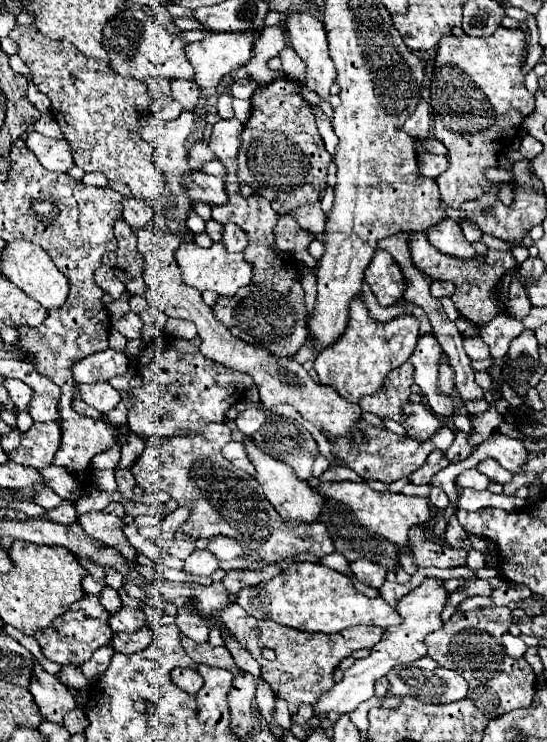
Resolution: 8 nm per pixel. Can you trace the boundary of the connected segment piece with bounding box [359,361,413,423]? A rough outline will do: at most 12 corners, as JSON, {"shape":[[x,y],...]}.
{"shape":[[407,361],[385,379],[385,389],[359,405],[379,419],[401,423],[409,401],[413,367]]}

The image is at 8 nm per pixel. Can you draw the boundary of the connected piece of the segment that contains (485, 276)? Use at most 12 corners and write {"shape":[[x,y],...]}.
{"shape":[[411,233],[413,263],[455,285],[457,311],[487,325],[511,251],[453,257]]}

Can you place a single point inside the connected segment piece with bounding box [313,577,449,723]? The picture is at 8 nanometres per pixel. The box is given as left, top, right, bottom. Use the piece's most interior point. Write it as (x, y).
(420, 609)

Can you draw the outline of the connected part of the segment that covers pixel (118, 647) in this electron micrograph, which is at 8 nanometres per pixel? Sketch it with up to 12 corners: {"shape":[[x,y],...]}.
{"shape":[[145,625],[137,633],[117,633],[111,639],[115,653],[137,653],[153,639]]}

